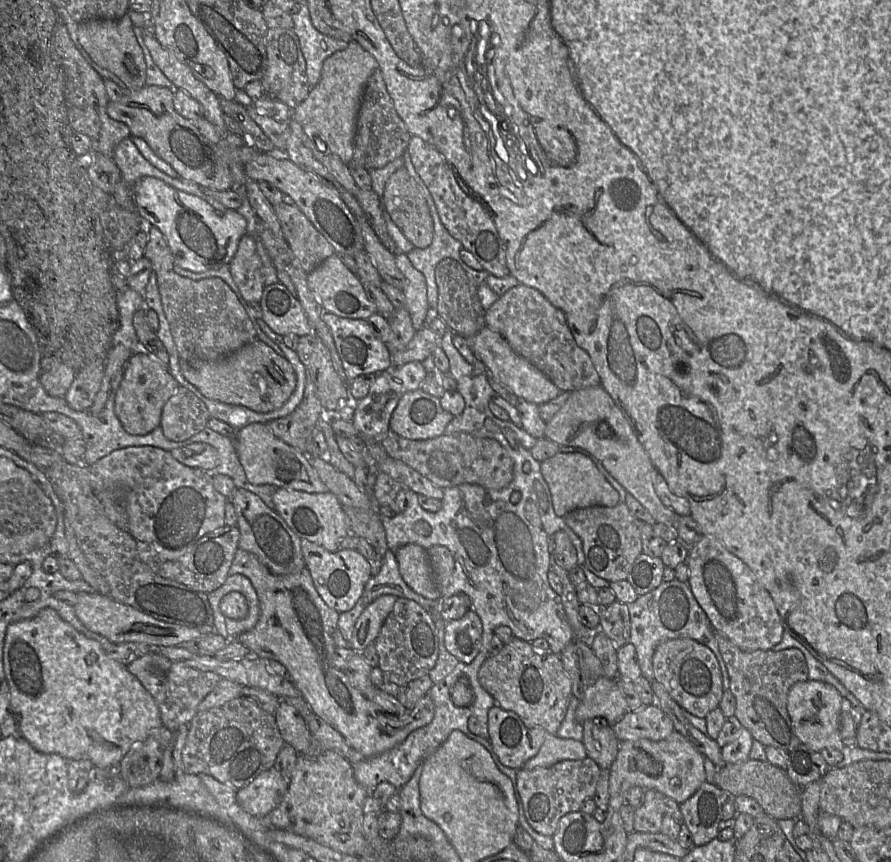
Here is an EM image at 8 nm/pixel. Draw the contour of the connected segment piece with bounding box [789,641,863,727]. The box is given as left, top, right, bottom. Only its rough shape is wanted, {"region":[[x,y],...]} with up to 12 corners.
{"region":[[799,641],[789,648],[803,653],[808,680],[834,686],[851,703],[857,727],[863,710],[853,696]]}

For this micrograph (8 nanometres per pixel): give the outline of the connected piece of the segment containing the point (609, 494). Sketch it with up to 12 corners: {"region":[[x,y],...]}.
{"region":[[582,454],[541,462],[554,512],[614,507],[618,492]]}

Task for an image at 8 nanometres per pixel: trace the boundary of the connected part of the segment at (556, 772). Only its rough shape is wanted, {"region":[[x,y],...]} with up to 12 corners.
{"region":[[589,757],[517,770],[530,826],[553,836],[593,799],[601,768]]}

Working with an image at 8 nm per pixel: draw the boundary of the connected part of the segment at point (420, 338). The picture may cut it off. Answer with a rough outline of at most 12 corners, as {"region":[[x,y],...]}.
{"region":[[429,327],[416,331],[391,367],[422,362],[441,344]]}

